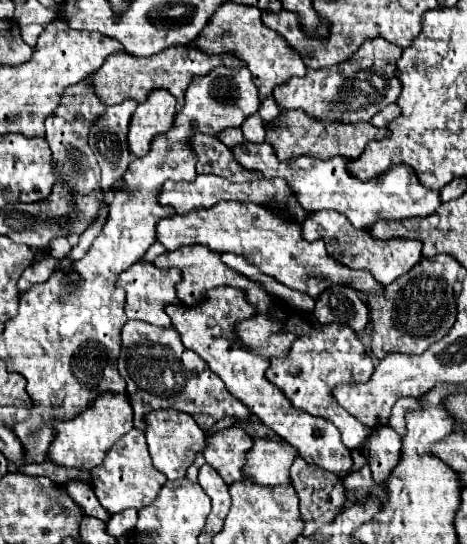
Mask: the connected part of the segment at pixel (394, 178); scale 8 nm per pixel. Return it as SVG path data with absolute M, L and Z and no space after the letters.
M244 141L230 149L234 159L248 171L260 171L266 179L280 177L284 179L292 191L296 191L296 199L300 205L306 207L310 213L320 209L330 209L342 213L350 219L350 223L358 229L368 229L378 219L410 219L410 217L428 217L440 205L440 195L434 189L426 189L416 179L414 171L406 165L390 167L382 177L360 181L346 171L346 159L312 159L312 157L298 157L292 161L280 161L272 151L270 143L250 143Z

